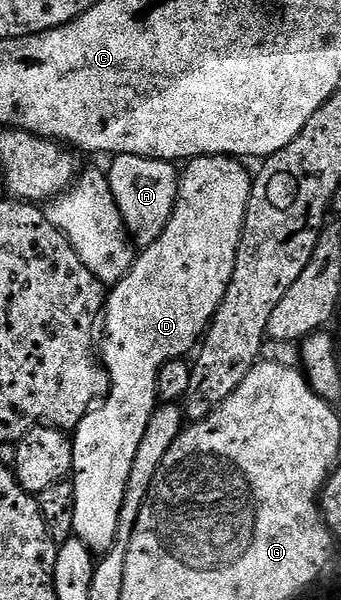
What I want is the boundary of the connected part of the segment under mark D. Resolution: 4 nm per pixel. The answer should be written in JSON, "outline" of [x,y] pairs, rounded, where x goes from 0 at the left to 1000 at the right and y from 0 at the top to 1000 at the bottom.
{"outline":[[[648,260],[575,262],[548,270],[525,290],[516,343],[493,377],[460,402],[413,420],[422,422],[413,428],[408,423],[390,433],[387,450],[314,490],[299,523],[305,577],[296,582],[290,577],[287,588],[323,643],[311,655],[317,670],[305,682],[284,680],[255,688],[223,710],[211,728],[217,772],[205,807],[223,833],[220,893],[252,905],[273,923],[314,923],[340,907],[346,868],[358,838],[370,832],[381,782],[393,778],[405,745],[419,738],[428,715],[440,712],[440,698],[463,680],[457,653],[469,648],[469,620],[501,602],[545,593],[551,587],[560,590],[589,573],[610,543],[633,530],[633,520],[669,490],[669,480],[680,477],[745,300],[742,290],[727,290],[704,275],[713,273],[695,263]]]}

